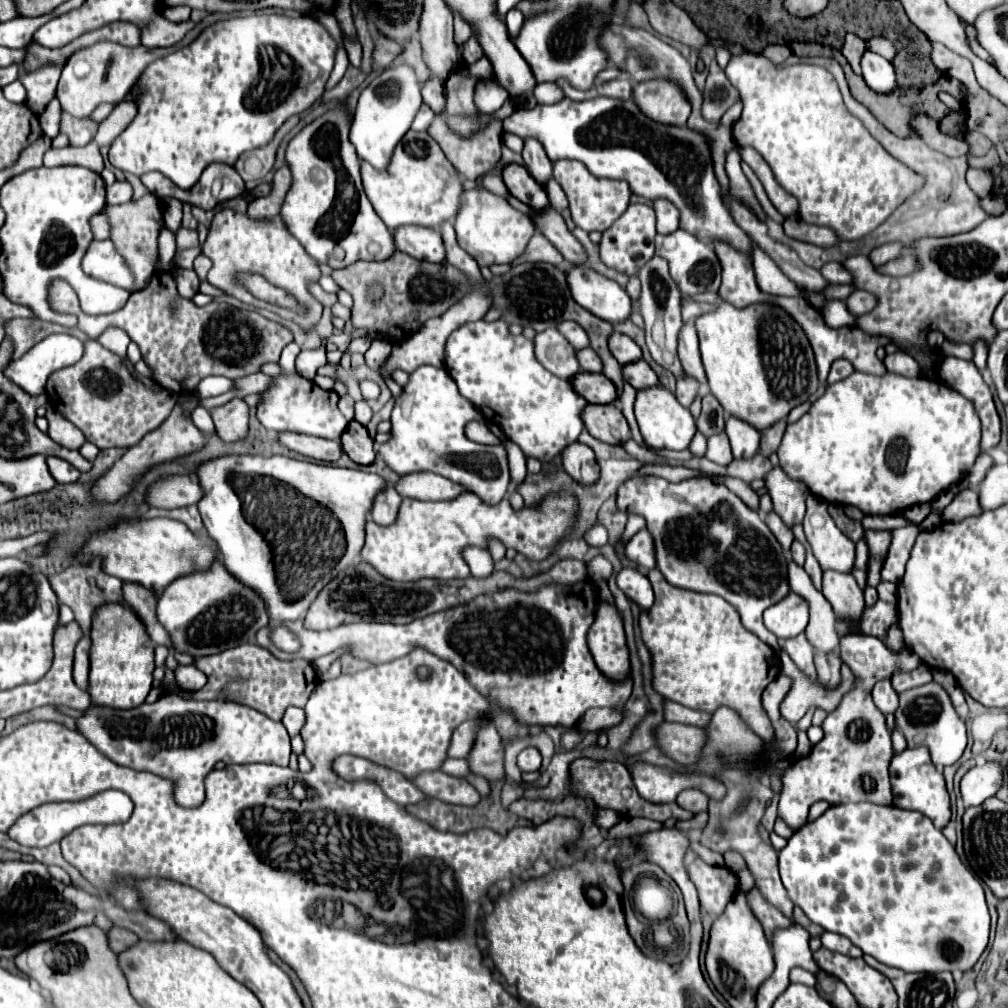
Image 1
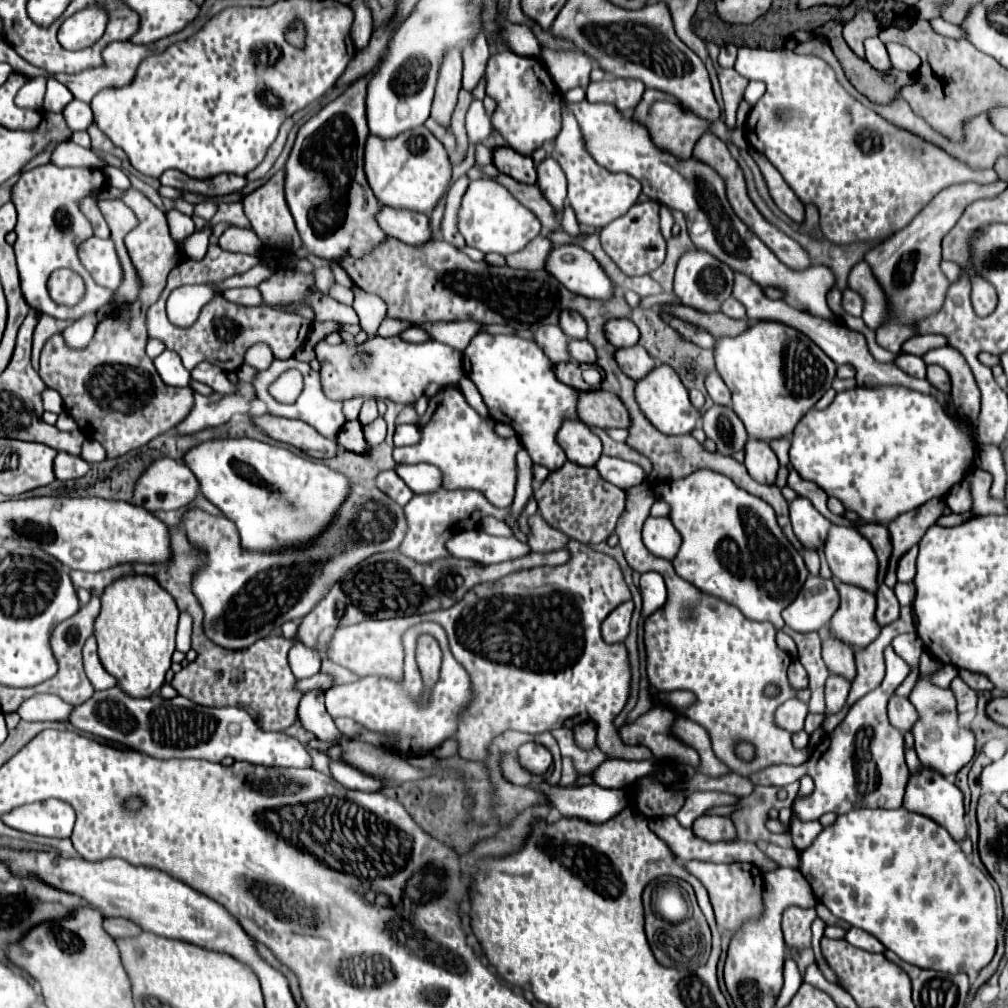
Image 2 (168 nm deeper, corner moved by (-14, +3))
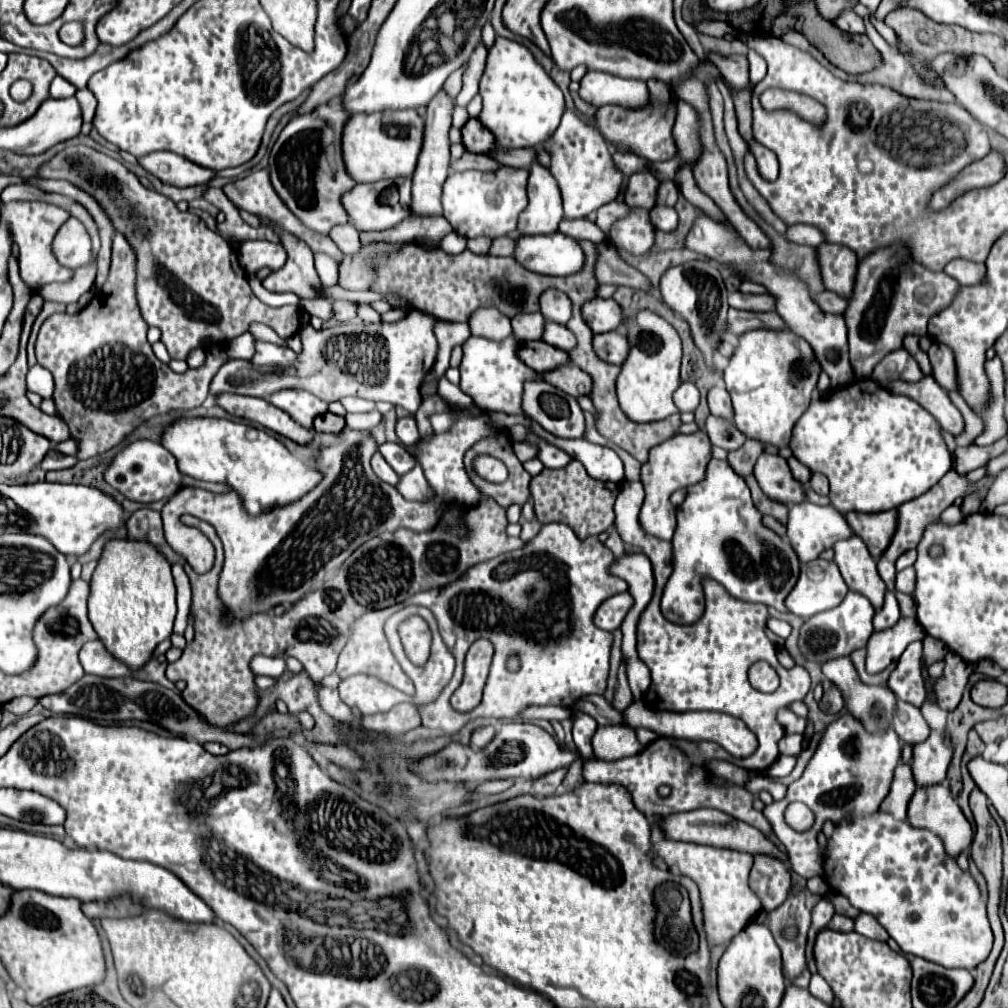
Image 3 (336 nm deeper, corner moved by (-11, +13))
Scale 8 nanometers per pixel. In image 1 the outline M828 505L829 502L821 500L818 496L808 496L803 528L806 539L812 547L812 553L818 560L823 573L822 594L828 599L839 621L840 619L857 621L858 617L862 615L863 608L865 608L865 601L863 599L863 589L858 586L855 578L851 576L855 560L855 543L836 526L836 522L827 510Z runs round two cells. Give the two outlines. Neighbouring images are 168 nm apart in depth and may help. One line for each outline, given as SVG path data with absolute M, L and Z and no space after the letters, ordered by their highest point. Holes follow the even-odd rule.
M808 496L803 528L821 571L827 569L851 573L855 560L855 543L843 534L828 508L829 502Z
M827 569L823 571L822 594L828 599L834 613L840 619L857 621L865 608L863 589L851 573Z

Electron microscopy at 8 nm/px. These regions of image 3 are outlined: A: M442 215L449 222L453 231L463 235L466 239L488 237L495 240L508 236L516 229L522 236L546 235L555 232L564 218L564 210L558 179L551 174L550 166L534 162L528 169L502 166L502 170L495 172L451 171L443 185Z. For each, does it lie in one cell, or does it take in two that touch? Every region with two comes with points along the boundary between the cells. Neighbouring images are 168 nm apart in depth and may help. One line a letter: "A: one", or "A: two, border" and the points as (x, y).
A: two, border (527, 169), (528, 174), (525, 188), (527, 204), (519, 215), (518, 229)

